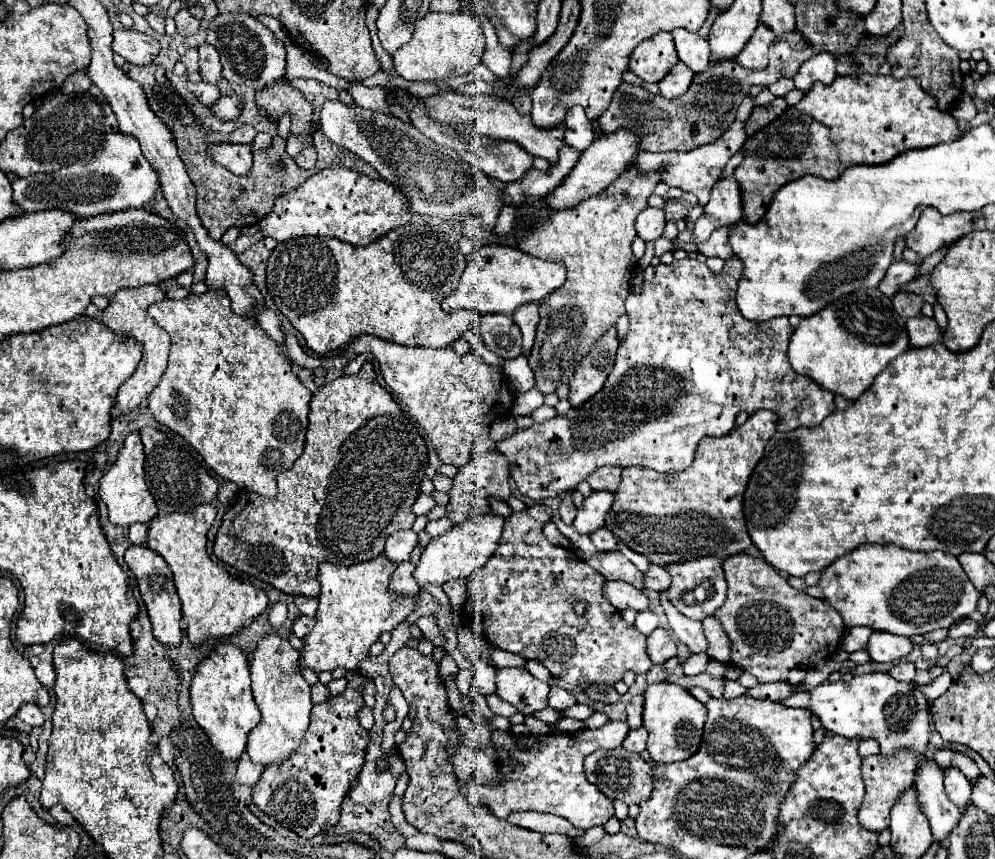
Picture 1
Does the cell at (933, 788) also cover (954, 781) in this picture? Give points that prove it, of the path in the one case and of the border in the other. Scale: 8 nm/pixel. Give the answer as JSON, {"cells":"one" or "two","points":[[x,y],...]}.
{"cells":"two","points":[[943,769],[943,783],[946,794],[962,810]]}

